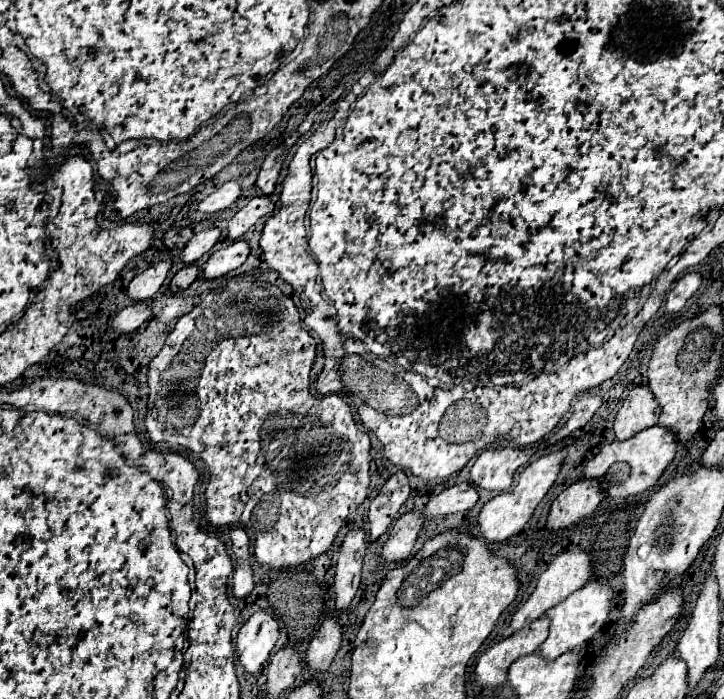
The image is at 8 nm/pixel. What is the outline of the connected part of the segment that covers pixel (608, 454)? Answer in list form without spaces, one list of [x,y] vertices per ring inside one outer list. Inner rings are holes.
[[[654,425],[646,431],[640,431],[636,433],[632,439],[628,441],[614,441],[606,447],[600,449],[600,453],[586,461],[586,469],[584,469],[584,477],[604,477],[608,473],[608,469],[614,465],[614,463],[628,463],[630,467],[630,479],[625,484],[618,484],[611,487],[610,498],[624,499],[627,497],[640,494],[648,487],[656,485],[656,481],[660,479],[660,475],[664,473],[664,469],[672,463],[674,459],[674,453],[676,453],[676,445],[678,445],[678,439],[676,439],[676,433],[666,429],[666,427],[660,427],[660,425]]]

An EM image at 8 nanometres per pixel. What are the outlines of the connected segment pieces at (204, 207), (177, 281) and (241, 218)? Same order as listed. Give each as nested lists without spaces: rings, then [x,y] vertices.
[[[228,181],[228,183],[224,183],[218,191],[214,191],[212,195],[208,195],[208,197],[200,203],[200,211],[202,211],[202,213],[224,211],[224,209],[228,209],[240,195],[242,195],[240,185],[238,185],[236,181]]]
[[[186,265],[186,267],[182,267],[174,277],[172,277],[172,283],[170,283],[170,289],[176,293],[176,291],[180,291],[180,289],[186,289],[186,287],[190,287],[194,281],[196,281],[196,277],[198,277],[198,267],[196,265]]]
[[[254,197],[250,199],[228,223],[228,239],[236,241],[240,239],[248,229],[256,225],[258,219],[270,215],[274,211],[274,203],[268,197]]]

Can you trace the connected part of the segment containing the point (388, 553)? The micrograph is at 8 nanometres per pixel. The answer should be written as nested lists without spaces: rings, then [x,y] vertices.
[[[414,511],[400,515],[400,519],[392,527],[390,539],[382,547],[382,557],[392,561],[410,557],[412,547],[418,539],[418,533],[422,531],[422,525],[424,525],[424,519]]]

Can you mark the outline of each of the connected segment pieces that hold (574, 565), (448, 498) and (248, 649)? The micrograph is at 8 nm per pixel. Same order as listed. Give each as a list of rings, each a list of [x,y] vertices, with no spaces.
[[[572,549],[572,551],[566,551],[562,555],[558,555],[550,567],[542,573],[542,577],[538,579],[538,585],[534,589],[534,593],[528,597],[528,601],[514,613],[512,617],[512,627],[514,631],[530,625],[532,621],[536,621],[538,617],[542,617],[548,609],[556,607],[558,603],[562,603],[570,593],[574,593],[576,589],[584,587],[586,581],[590,579],[592,575],[592,565],[590,565],[590,555],[584,551],[584,549]]]
[[[460,483],[454,487],[444,489],[440,495],[436,495],[428,505],[426,511],[422,513],[424,517],[434,517],[434,515],[450,515],[450,513],[460,513],[468,511],[476,505],[478,501],[478,491],[476,487],[468,483]]]
[[[270,611],[254,613],[238,633],[238,653],[240,663],[248,673],[256,673],[262,669],[266,659],[270,657],[276,641],[280,637],[278,621]]]

